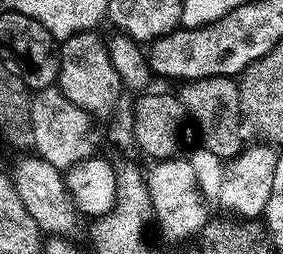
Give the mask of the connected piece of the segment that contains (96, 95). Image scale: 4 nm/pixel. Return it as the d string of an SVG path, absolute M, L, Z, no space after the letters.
M94 30L77 32L61 41L56 84L62 89L68 102L76 102L76 106L91 114L106 114L123 94L124 85L116 67L110 61L107 41L101 40L98 34Z

